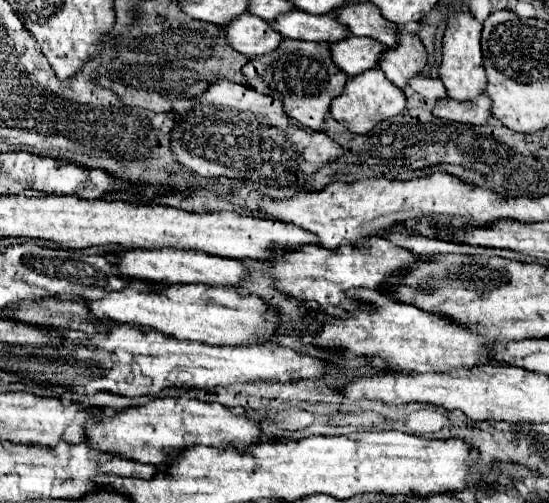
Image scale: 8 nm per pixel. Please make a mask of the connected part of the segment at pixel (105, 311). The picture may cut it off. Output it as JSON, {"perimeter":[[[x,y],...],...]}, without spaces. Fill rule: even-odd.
{"perimeter":[[[135,280],[129,282],[125,290],[109,292],[101,300],[83,304],[97,320],[113,320],[131,326],[135,324],[141,328],[153,328],[177,340],[197,340],[217,346],[263,344],[277,326],[275,312],[261,298],[237,294],[235,288],[215,288],[205,284],[157,286],[145,280]]]}

